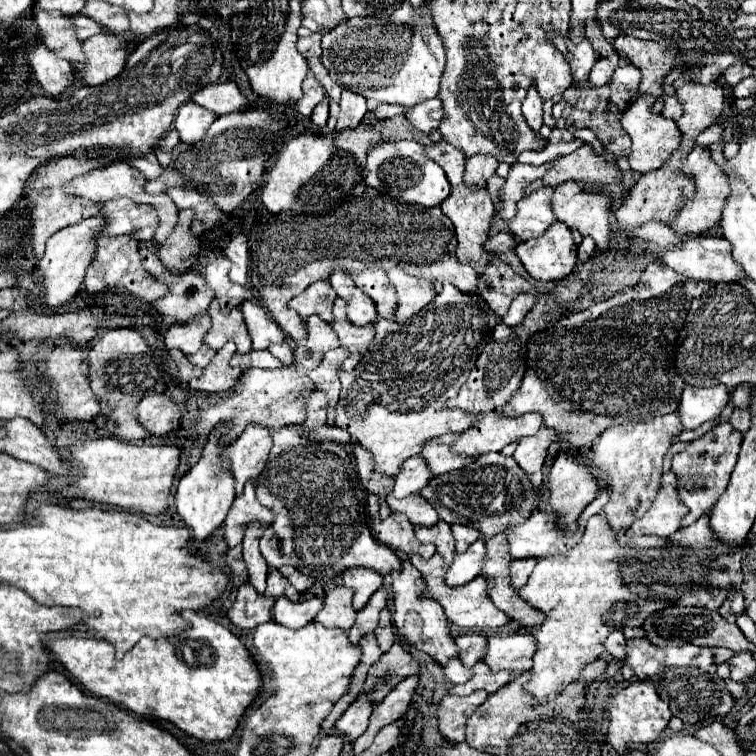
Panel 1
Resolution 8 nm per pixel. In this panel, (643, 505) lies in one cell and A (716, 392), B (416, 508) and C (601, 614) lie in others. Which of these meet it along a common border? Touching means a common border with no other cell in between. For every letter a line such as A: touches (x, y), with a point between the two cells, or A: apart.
A: touches (681, 421)
B: apart
C: touches (609, 522)

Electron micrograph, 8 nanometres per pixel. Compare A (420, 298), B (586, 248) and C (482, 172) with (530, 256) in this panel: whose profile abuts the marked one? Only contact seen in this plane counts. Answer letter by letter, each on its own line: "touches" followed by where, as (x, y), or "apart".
A: apart
B: touches (576, 254)
C: apart

